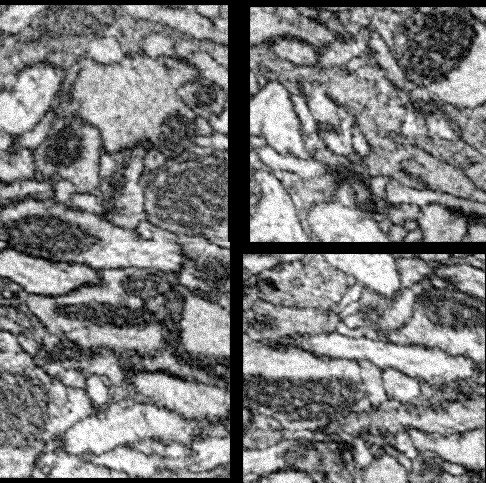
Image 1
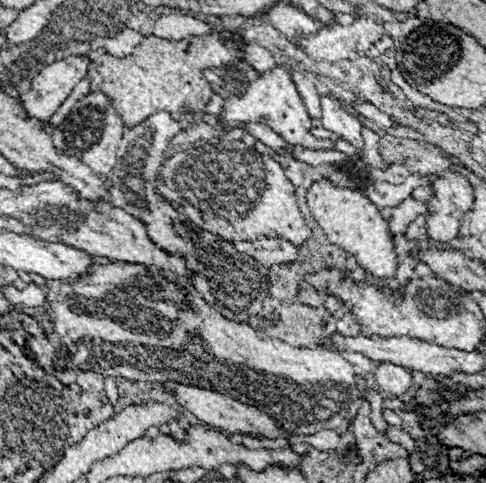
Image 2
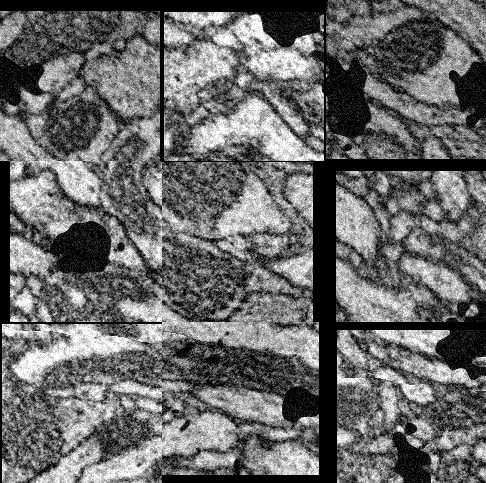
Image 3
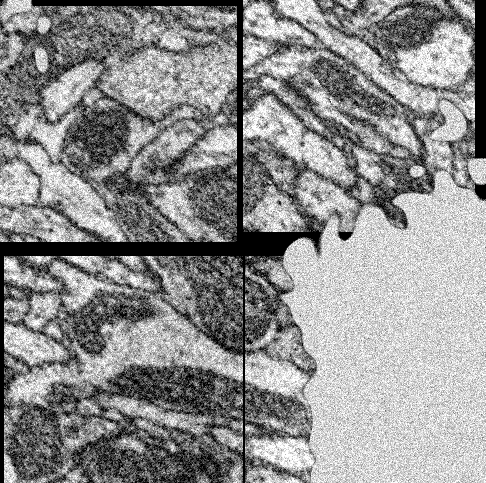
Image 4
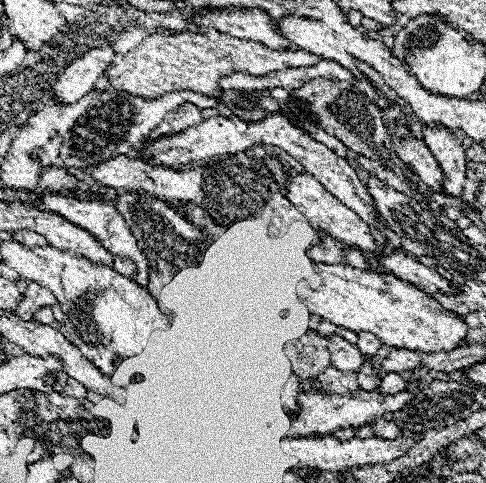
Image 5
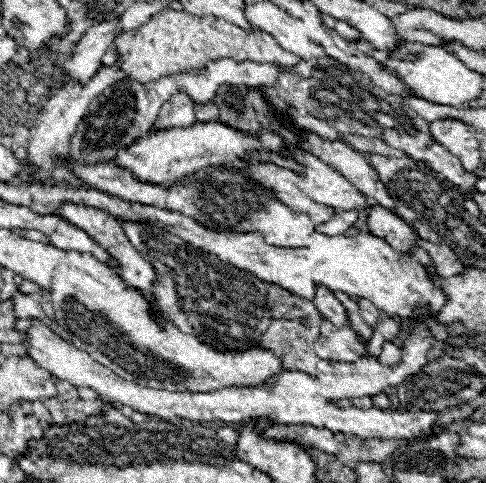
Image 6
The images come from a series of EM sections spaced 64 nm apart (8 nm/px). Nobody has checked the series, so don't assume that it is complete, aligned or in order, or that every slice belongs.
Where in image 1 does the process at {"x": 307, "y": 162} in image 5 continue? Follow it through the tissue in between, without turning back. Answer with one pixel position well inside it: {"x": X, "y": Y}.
{"x": 270, "y": 112}

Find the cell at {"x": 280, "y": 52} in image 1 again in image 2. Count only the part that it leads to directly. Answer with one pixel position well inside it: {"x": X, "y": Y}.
{"x": 293, "y": 22}

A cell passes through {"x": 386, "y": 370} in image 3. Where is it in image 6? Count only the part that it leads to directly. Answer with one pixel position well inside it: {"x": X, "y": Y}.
{"x": 391, "y": 354}

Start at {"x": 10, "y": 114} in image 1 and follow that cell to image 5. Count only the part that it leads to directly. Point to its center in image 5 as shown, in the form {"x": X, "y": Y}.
{"x": 74, "y": 85}

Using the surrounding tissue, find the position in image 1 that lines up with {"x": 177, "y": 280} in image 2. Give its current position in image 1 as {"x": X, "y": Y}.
{"x": 149, "y": 271}

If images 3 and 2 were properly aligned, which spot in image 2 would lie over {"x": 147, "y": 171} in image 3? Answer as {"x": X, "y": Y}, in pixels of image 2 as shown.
{"x": 156, "y": 170}

